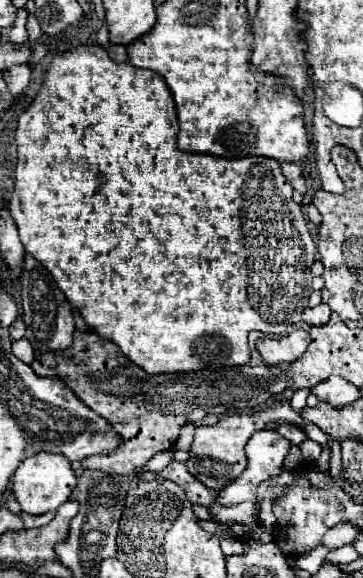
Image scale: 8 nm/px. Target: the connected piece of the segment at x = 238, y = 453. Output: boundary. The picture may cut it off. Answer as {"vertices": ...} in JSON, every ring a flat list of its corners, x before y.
{"vertices":[[279,400,273,406,266,407,258,413,251,414,251,416,227,416,221,418,217,424,213,426,201,426,195,430,195,438,189,450,189,460,187,460,187,470,207,488,211,490,219,490,225,488,225,484,229,484,231,480,235,480,247,464,247,456,245,456,245,444,247,440,257,432,263,430,271,422,283,420,283,422,291,422,291,424,301,424,305,428,305,434,311,438,319,436,319,430,313,424,307,424,301,420,301,416,291,408,289,400]]}

